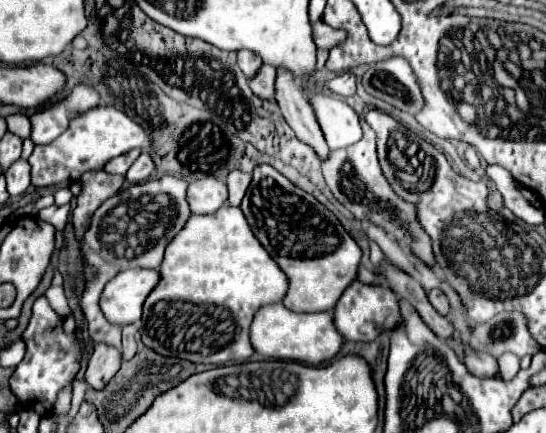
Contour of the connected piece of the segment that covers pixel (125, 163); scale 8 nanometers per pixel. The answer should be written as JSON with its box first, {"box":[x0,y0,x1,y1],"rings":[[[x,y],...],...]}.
{"box":[104,151,140,175],"rings":[[[128,151],[126,155],[120,155],[118,159],[110,159],[110,163],[106,163],[104,171],[110,175],[126,175],[126,171],[130,169],[130,165],[136,161],[138,155],[140,155],[140,151]]]}

